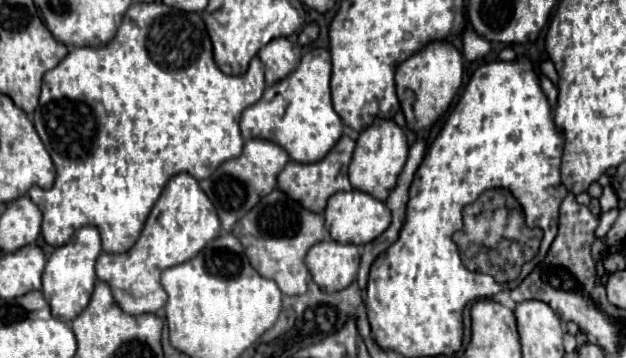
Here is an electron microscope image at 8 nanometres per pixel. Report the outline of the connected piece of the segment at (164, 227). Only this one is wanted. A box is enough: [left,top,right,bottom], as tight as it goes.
[96,172,220,314]

